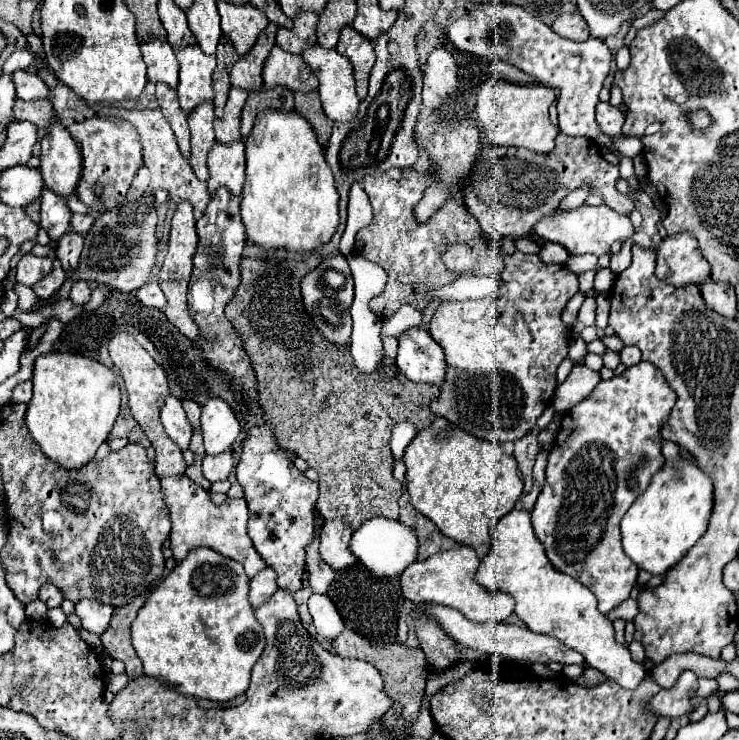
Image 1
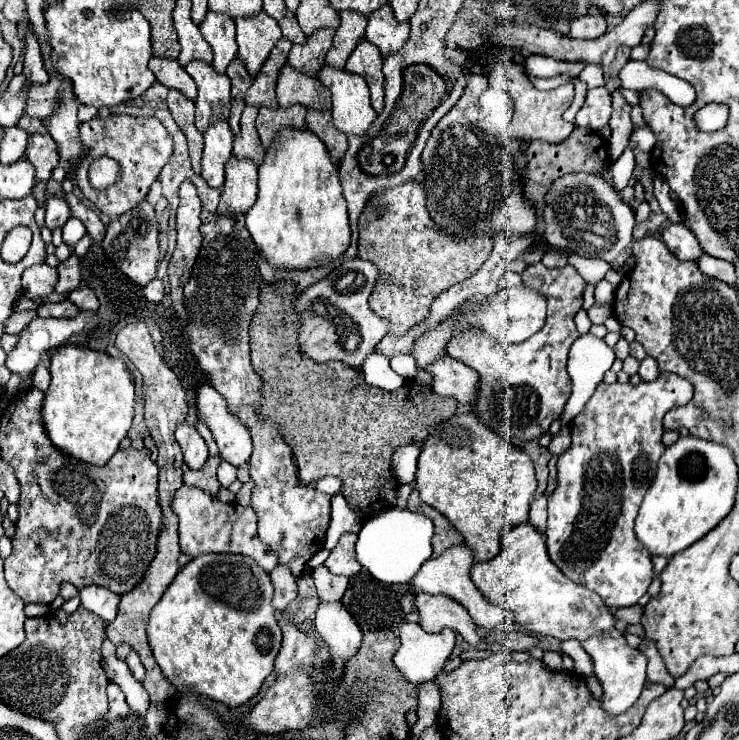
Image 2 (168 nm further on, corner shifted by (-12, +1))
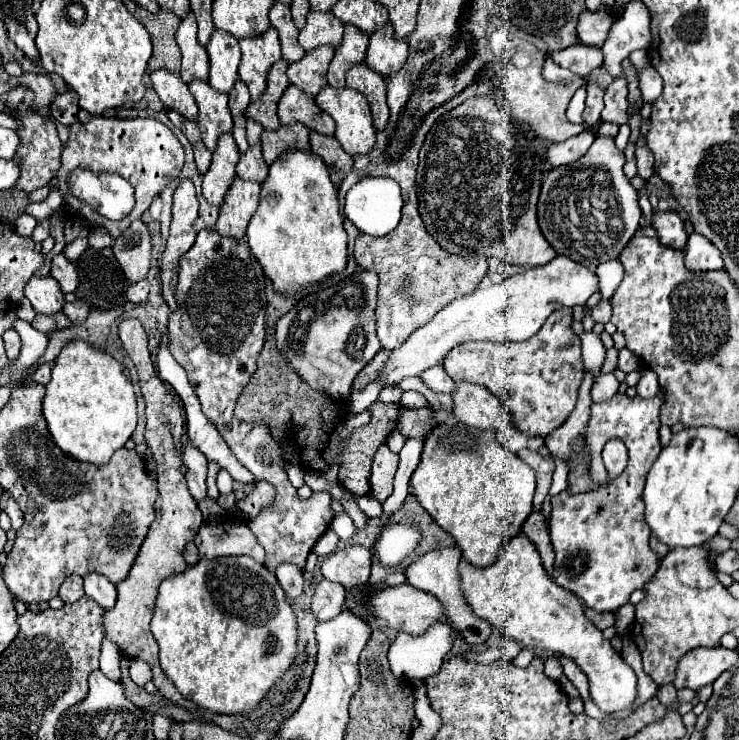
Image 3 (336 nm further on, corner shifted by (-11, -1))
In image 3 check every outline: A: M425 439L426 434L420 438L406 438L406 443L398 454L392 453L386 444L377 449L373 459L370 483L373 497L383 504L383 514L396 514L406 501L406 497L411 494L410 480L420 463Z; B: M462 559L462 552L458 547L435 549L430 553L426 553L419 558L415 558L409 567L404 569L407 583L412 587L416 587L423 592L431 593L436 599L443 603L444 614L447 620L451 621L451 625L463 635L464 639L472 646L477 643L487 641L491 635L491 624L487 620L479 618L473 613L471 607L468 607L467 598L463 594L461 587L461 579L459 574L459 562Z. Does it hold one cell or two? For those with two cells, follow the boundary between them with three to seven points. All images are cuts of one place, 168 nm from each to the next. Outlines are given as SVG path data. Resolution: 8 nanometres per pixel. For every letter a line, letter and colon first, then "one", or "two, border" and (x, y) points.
A: two, border (398, 454), (398, 462), (393, 477), (393, 488), (382, 502)
B: one

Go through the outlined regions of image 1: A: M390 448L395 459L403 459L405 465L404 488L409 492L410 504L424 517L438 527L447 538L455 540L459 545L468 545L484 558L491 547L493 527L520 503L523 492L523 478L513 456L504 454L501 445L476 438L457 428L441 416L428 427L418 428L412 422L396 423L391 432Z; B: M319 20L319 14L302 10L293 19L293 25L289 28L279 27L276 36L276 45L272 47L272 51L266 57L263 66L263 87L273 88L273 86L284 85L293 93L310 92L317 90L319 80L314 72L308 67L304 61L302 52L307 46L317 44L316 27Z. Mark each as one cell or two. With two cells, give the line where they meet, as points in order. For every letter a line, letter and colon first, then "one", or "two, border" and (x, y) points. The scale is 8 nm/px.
A: two, border (419, 428), (407, 444), (403, 452), (403, 458)
B: two, border (276, 45), (287, 51), (301, 54)

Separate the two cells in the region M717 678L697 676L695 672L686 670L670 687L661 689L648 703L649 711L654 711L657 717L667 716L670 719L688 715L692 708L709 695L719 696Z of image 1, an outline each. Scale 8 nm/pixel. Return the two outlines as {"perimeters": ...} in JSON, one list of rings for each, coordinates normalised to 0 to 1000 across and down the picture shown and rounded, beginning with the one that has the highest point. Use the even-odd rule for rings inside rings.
{"perimeters":[[[[935,905],[923,908],[909,928],[894,931],[882,942],[877,950],[878,961],[885,961],[889,969],[903,968],[907,972],[931,966],[940,955],[936,947],[945,932],[945,918]]],[[[946,914],[945,918],[945,932],[939,938],[938,951],[943,951],[949,947],[954,947],[959,939],[973,941],[970,935],[970,916],[957,916],[953,914]]]]}

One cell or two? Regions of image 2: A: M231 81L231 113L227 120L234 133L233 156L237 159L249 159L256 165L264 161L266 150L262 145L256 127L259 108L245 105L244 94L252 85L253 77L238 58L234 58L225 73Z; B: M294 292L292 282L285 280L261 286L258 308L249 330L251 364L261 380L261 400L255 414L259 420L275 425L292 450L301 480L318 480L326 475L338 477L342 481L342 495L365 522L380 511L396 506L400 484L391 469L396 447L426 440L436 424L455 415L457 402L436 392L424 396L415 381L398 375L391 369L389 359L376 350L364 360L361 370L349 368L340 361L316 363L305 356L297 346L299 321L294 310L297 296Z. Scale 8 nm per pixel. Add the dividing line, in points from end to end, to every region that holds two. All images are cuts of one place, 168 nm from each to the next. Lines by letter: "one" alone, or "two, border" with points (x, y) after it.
A: two, border (245, 105), (239, 118), (240, 133), (235, 136)
B: two, border (361, 370), (363, 378), (371, 386), (385, 390), (400, 388), (407, 380)

